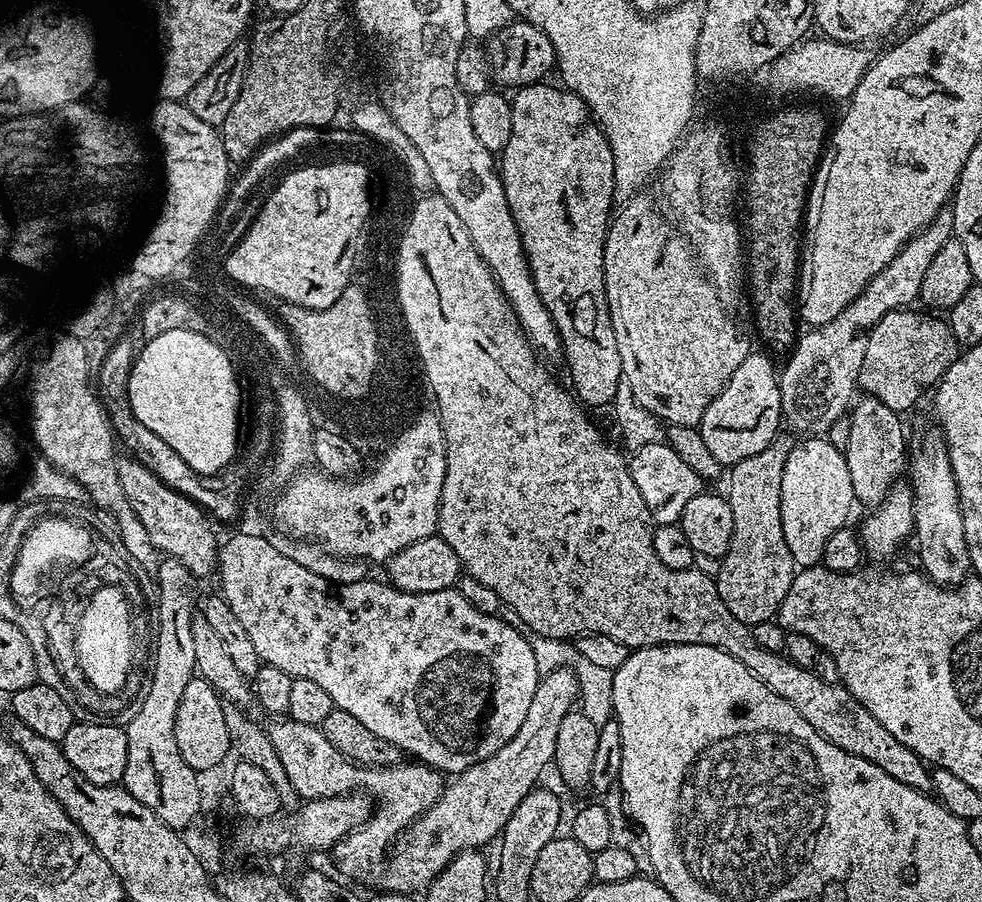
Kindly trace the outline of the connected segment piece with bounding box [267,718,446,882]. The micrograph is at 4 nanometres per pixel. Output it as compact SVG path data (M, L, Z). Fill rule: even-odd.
M280 718L275 723L273 728L267 729L268 737L274 744L282 767L286 769L290 786L294 786L301 801L341 796L360 789L374 798L376 809L372 817L330 849L330 857L336 863L335 871L345 881L364 880L376 867L377 871L385 863L396 837L406 831L423 812L430 810L430 806L434 806L434 802L438 802L444 793L445 777L427 764L402 762L394 768L361 768L338 754L338 750L326 742L319 727L311 728L290 718Z

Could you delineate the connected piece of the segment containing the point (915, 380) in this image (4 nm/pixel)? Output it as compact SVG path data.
M896 309L884 314L867 338L866 355L857 385L895 412L907 413L929 388L933 389L960 355L960 345L945 319L917 309Z

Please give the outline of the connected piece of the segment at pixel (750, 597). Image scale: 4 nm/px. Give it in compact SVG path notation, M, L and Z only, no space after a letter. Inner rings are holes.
M781 429L766 450L744 458L729 469L726 499L734 517L734 534L727 554L721 557L715 581L719 597L730 614L748 627L773 619L779 613L782 599L786 598L798 571L786 545L781 518L782 472L797 442L795 431Z

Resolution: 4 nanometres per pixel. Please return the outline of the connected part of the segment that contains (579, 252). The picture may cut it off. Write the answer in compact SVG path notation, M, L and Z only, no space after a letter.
M548 82L539 84L525 84L511 97L512 129L510 130L510 142L506 142L502 155L498 160L500 181L504 183L506 202L514 214L514 222L520 231L520 237L524 243L524 253L528 256L528 265L532 271L532 277L536 283L540 297L544 305L550 310L550 318L556 324L556 332L560 335L560 347L562 357L568 363L568 376L572 379L571 391L577 401L589 409L600 408L603 404L611 405L615 398L615 391L622 379L622 362L618 358L618 346L612 329L612 314L606 298L606 286L604 285L604 243L608 237L608 225L613 215L612 200L616 196L616 183L614 182L614 154L612 147L608 145L608 138L604 135L599 123L590 115L590 109L584 103L582 97L575 92L568 91L563 86L551 88Z

